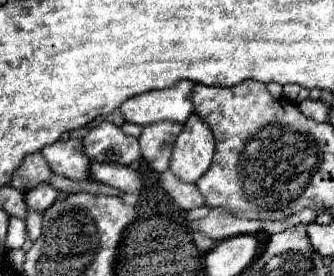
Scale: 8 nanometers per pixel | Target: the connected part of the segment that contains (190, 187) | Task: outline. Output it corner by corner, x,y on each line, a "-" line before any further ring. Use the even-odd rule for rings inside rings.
171,171
161,173
159,183
161,183
161,187
175,199
175,203
177,203
181,209
185,209
185,211
205,205
205,197
199,193
199,189
197,189
193,183
183,183
183,181
179,181

